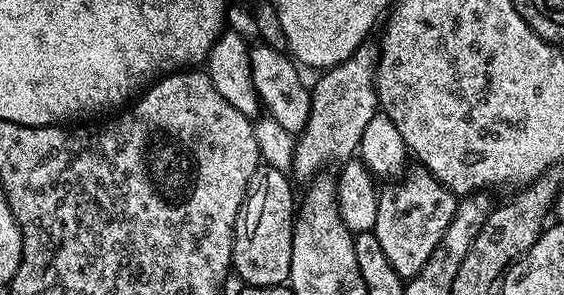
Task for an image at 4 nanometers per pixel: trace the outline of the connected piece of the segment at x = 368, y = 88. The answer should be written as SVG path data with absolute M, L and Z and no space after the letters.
M367 40L348 56L340 64L331 66L329 70L317 75L318 83L313 83L310 92L310 115L306 127L302 129L301 134L297 135L294 144L294 164L292 174L295 179L306 178L313 179L321 175L325 166L341 164L348 158L353 158L358 153L360 136L364 136L364 128L368 128L368 120L372 120L374 114L379 113L378 94L374 87L374 74L378 70L378 52L379 47L373 46L373 41Z

